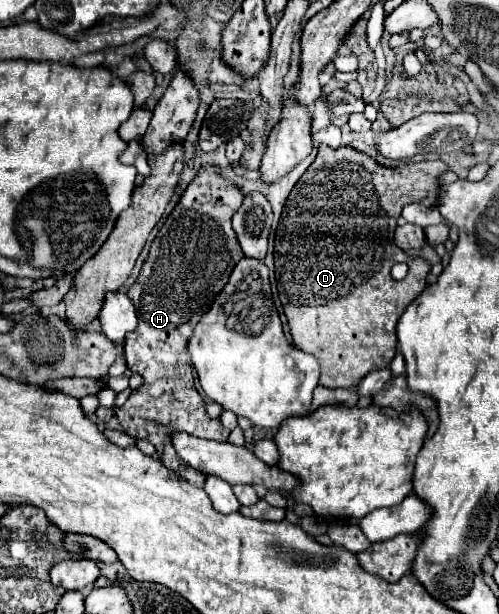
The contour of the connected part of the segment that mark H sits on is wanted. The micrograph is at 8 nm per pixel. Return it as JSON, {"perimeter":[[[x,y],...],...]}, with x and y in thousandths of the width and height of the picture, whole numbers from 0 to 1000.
{"perimeter":[[[405,269],[321,370],[317,386],[309,386],[281,448],[253,477],[273,500],[277,533],[253,542],[248,578],[257,601],[281,607],[289,624],[281,634],[265,637],[240,666],[232,666],[232,682],[248,705],[269,715],[297,715],[337,764],[397,793],[405,793],[413,774],[389,764],[365,764],[369,754],[349,738],[341,705],[373,702],[393,712],[437,718],[453,718],[461,705],[437,682],[421,682],[409,669],[409,653],[389,630],[373,555],[381,552],[389,529],[453,464],[469,432],[489,419],[461,366],[485,324],[485,305],[449,288],[437,269]]]}

